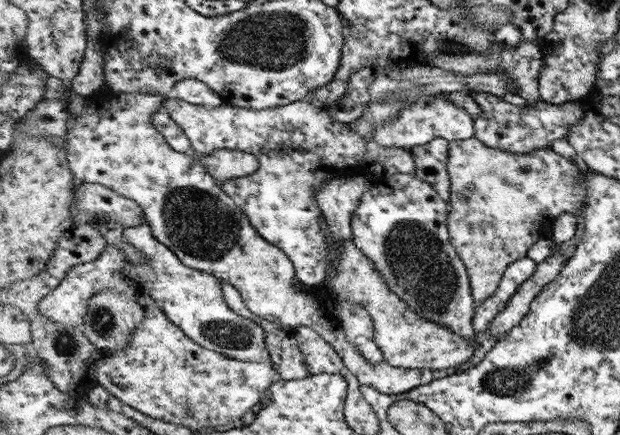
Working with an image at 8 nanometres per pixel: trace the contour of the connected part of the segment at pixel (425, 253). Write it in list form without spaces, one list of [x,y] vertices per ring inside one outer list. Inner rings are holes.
[[[394,173],[386,175],[374,183],[360,198],[360,203],[350,218],[354,245],[362,247],[366,256],[376,264],[377,270],[385,276],[389,287],[406,302],[414,312],[434,323],[449,327],[456,335],[476,339],[478,331],[473,327],[477,302],[470,291],[470,280],[457,249],[450,245],[451,236],[447,230],[449,207],[441,195],[414,173]]]

